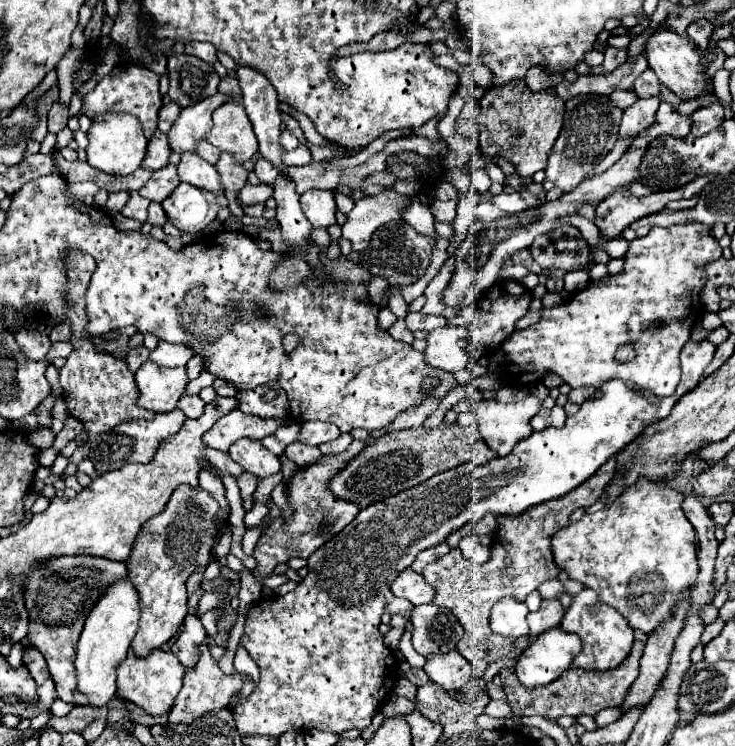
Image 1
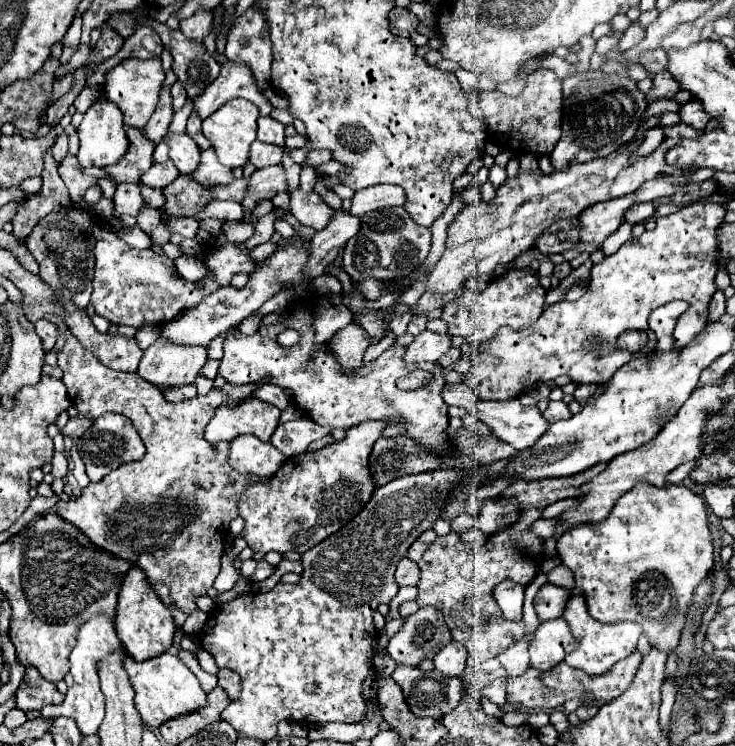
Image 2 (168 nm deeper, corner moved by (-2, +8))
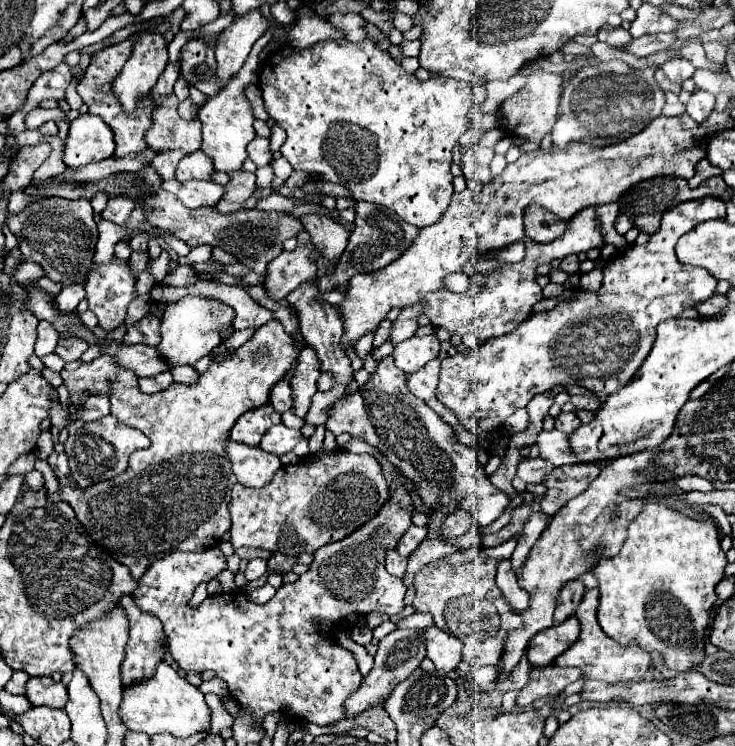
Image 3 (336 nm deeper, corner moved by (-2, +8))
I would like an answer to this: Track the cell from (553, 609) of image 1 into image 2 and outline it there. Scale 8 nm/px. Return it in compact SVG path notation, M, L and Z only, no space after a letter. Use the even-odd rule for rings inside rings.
M547 582L535 596L535 610L539 620L551 620L563 616L569 596L571 596L569 588L559 588Z

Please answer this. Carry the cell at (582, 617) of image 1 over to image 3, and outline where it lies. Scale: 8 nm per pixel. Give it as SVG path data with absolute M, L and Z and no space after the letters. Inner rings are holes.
M597 588L587 590L583 594L583 600L575 610L575 618L581 622L581 634L569 650L565 650L561 656L557 656L555 664L557 666L577 666L583 672L583 676L603 680L603 682L609 682L609 684L615 684L615 682L621 682L621 680L641 678L645 674L645 670L651 666L649 654L645 650L641 650L635 642L621 646L613 638L605 636L605 632L597 624L595 612L597 612Z

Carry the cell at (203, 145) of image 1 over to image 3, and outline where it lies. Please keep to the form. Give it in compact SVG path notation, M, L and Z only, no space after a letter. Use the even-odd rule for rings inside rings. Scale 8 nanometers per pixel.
M187 98L185 102L179 104L179 114L181 114L181 118L185 118L185 120L195 120L195 118L197 118L197 112L199 112L199 106L195 106L191 98Z

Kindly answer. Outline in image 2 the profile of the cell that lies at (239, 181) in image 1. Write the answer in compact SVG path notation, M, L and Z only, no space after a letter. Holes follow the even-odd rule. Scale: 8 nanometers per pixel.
M209 148L201 152L201 162L197 166L197 172L191 172L189 176L193 176L193 180L201 180L201 184L217 186L217 184L229 184L233 180L233 170L219 164L213 148Z

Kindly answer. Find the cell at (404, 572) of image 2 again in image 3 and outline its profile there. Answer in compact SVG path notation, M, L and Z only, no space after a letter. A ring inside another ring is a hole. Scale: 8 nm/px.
M389 552L389 558L385 560L385 568L387 568L389 574L393 574L397 578L403 578L405 570L407 570L407 558L399 556L397 552Z

